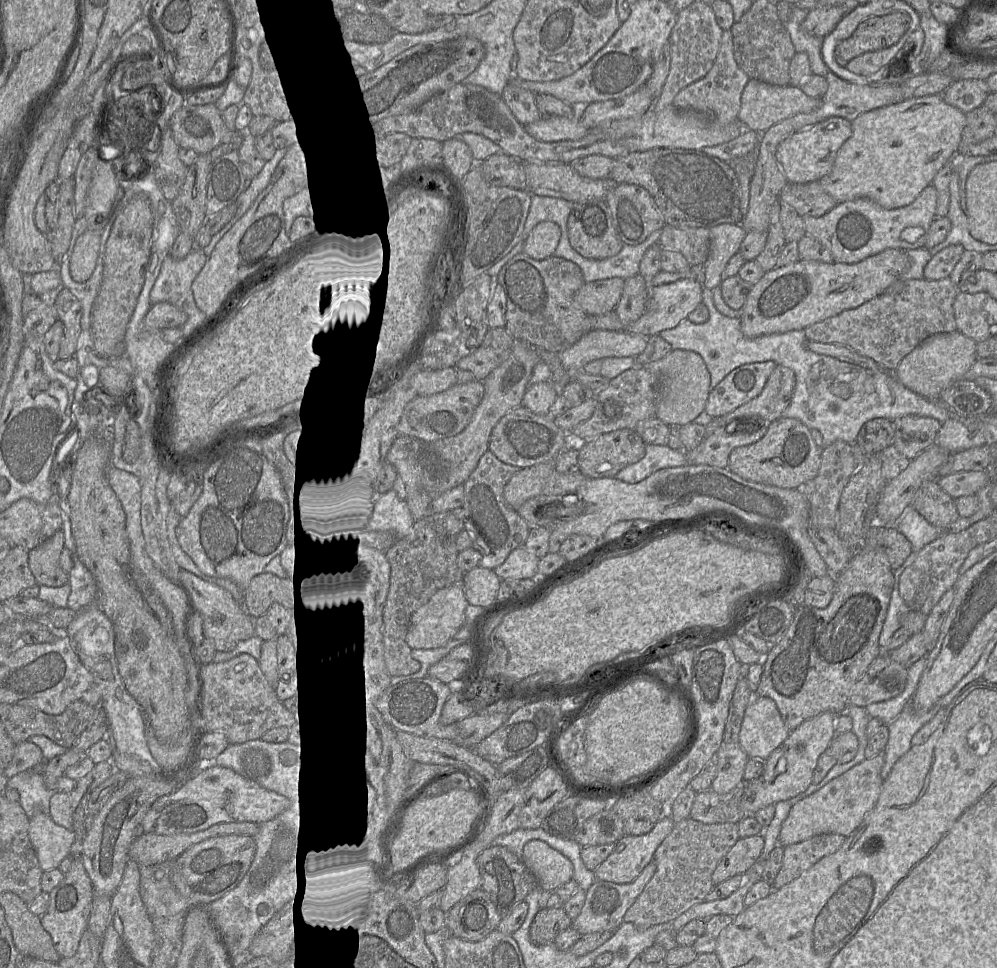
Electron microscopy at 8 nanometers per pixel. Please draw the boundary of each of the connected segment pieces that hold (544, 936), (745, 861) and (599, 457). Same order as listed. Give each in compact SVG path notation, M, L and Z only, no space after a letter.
M564 908L540 909L530 927L530 939L536 945L553 943L555 938L572 925L572 919Z
M762 835L740 838L722 858L712 874L714 885L747 872L760 857L764 848Z
M620 429L604 433L590 441L577 442L579 471L587 478L613 478L627 467L640 461L645 455L646 444L635 429Z

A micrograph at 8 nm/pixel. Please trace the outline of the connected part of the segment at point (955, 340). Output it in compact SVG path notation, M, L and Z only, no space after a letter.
M958 330L931 335L900 361L893 375L903 386L916 394L928 400L937 400L944 389L965 377L977 358L976 344Z

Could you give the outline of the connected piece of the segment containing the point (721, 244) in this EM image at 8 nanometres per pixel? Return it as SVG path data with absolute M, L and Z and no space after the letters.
M724 223L710 228L710 249L703 266L707 289L714 289L723 280L723 271L733 255L739 252L747 231L739 224Z

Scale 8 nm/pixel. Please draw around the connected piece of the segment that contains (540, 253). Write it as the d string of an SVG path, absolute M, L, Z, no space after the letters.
M551 221L538 223L523 241L522 252L535 260L554 256L561 237L560 227Z

